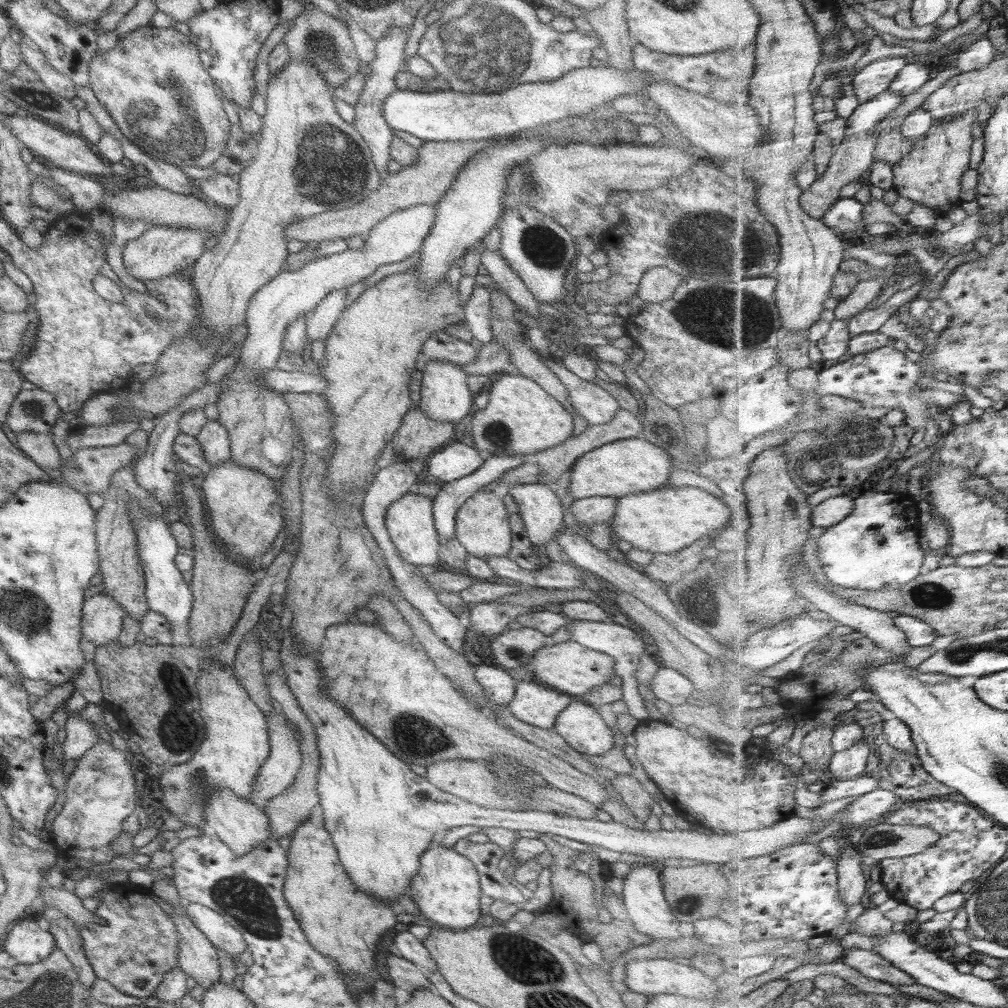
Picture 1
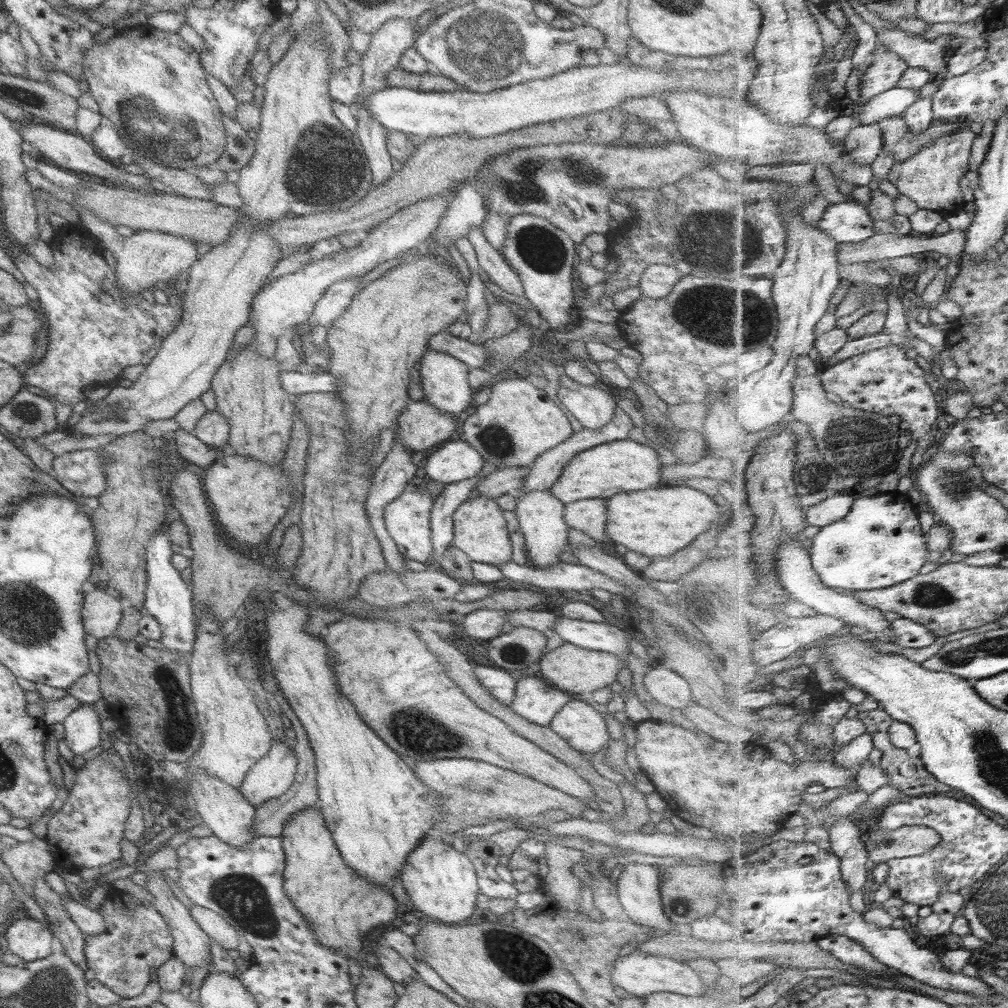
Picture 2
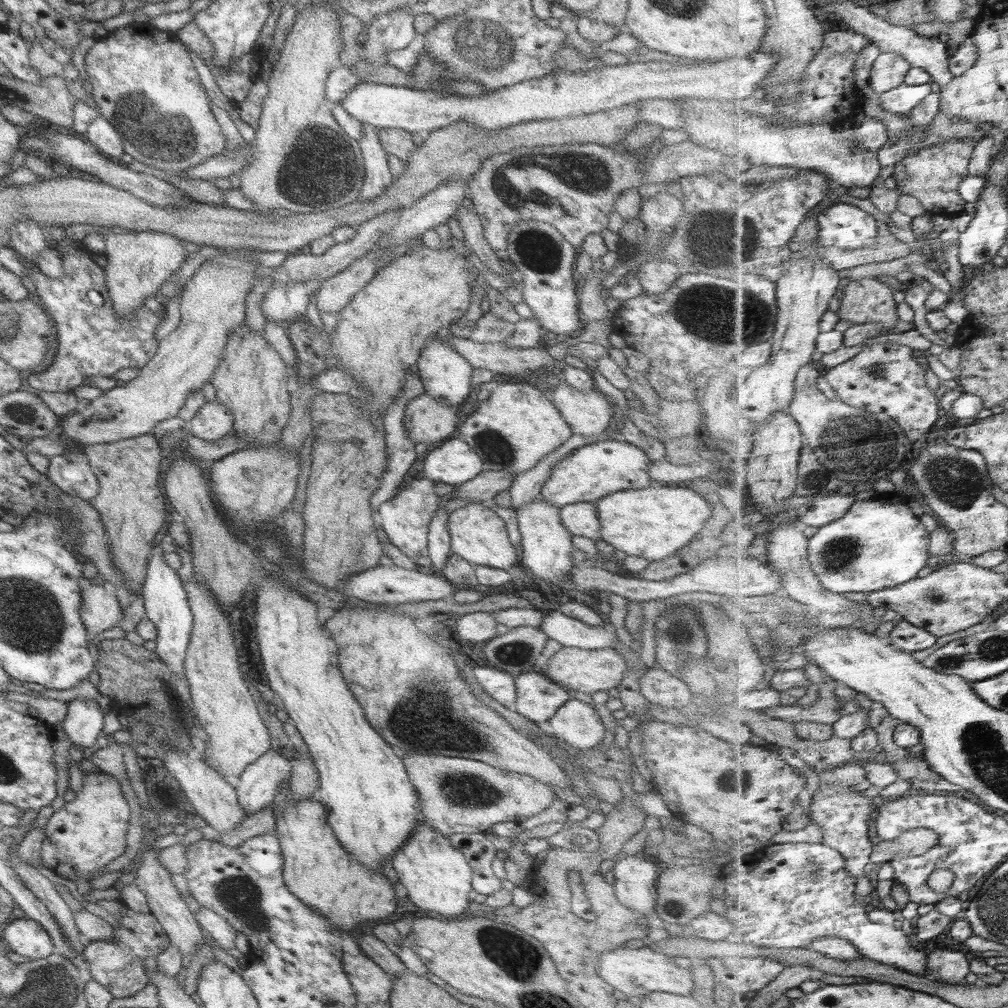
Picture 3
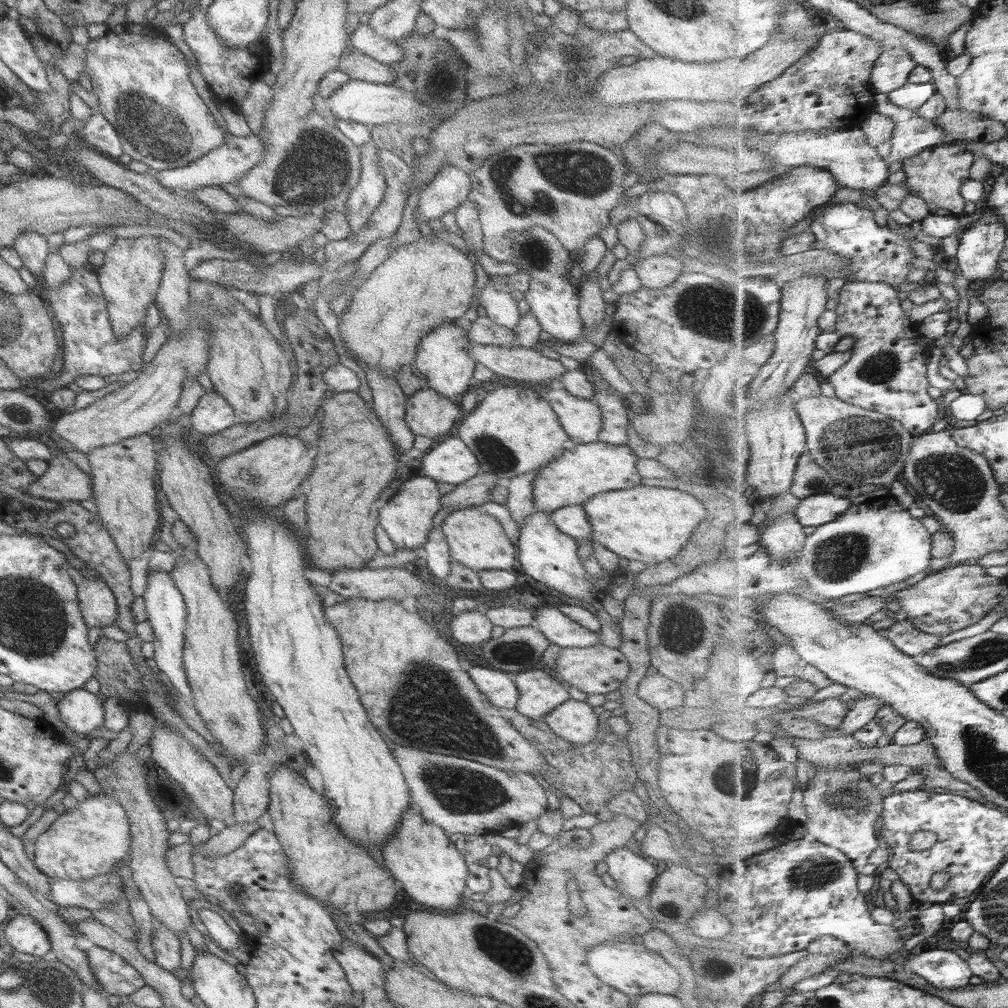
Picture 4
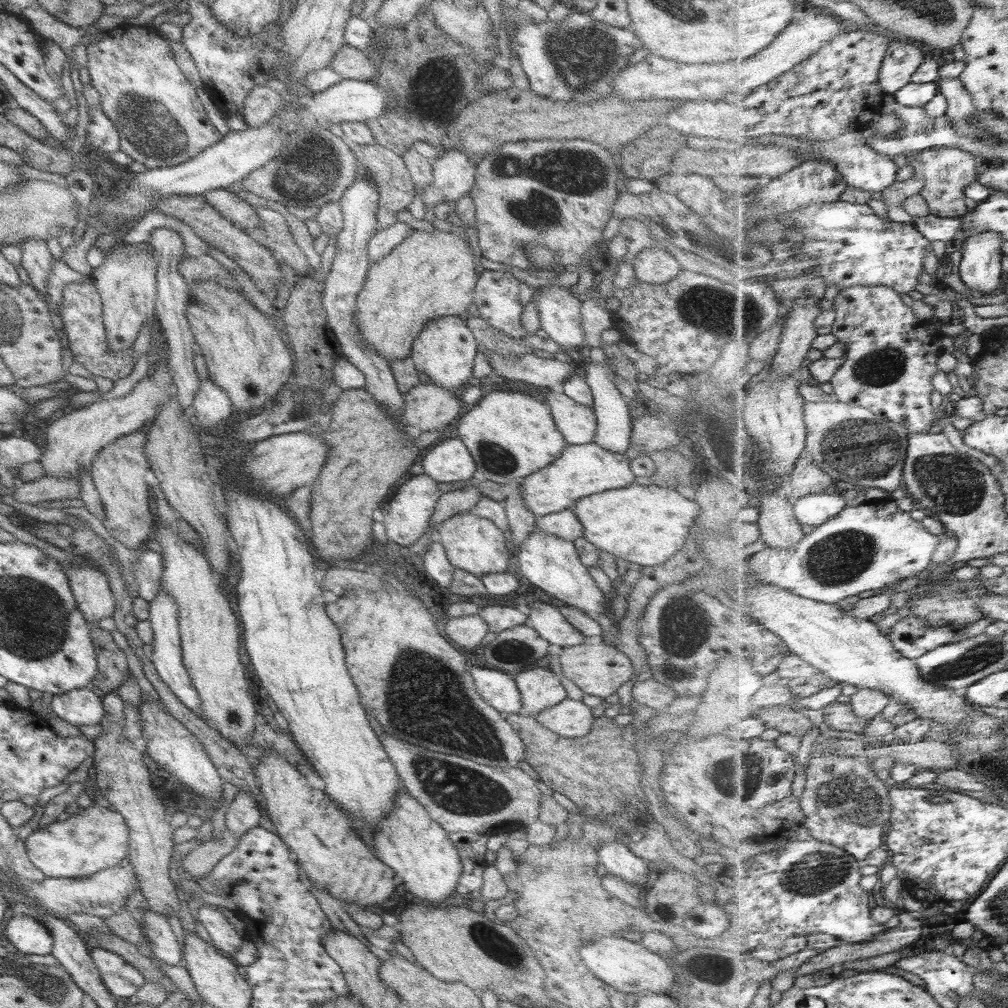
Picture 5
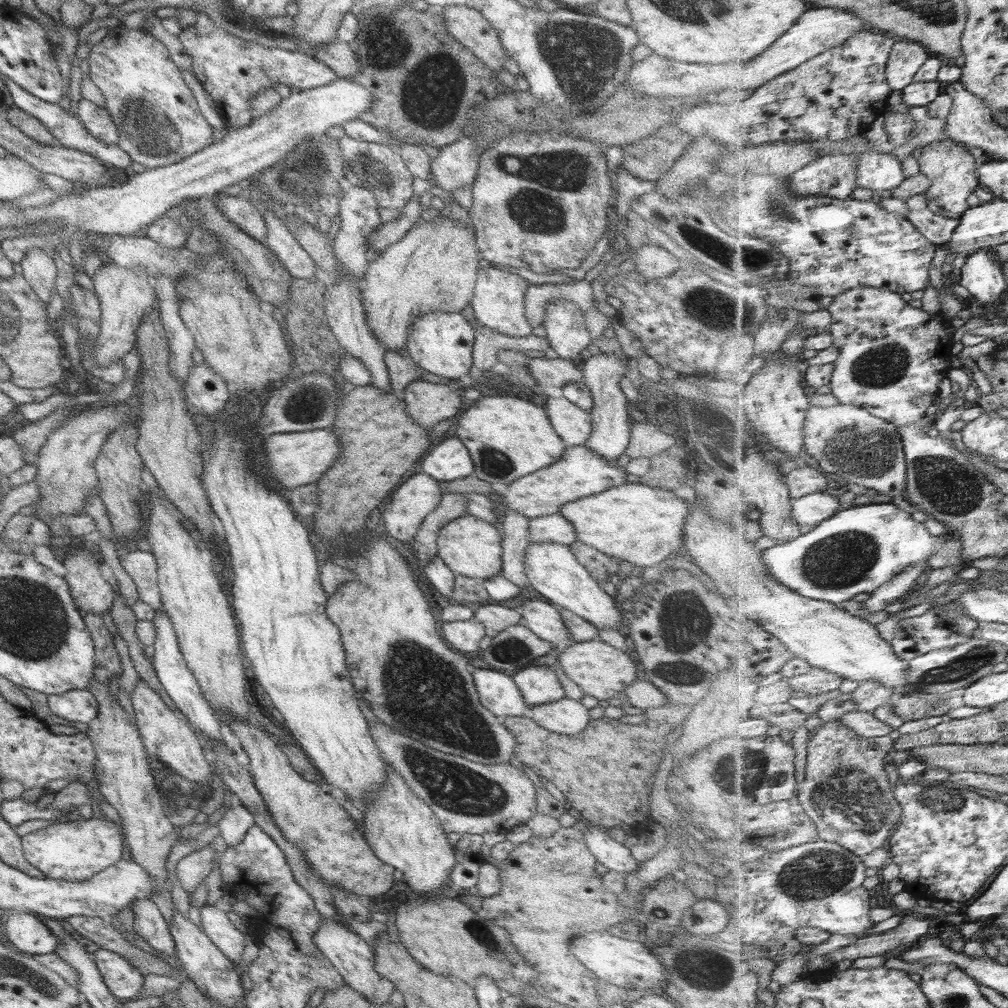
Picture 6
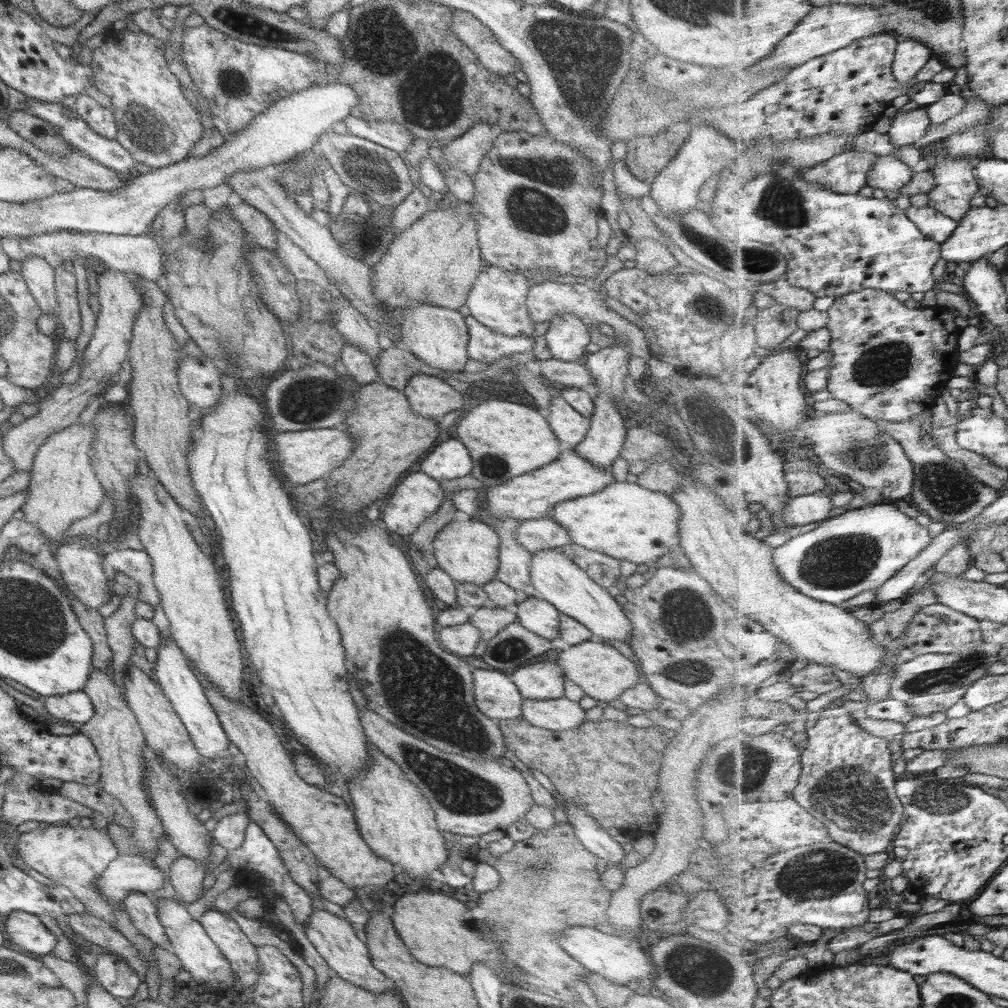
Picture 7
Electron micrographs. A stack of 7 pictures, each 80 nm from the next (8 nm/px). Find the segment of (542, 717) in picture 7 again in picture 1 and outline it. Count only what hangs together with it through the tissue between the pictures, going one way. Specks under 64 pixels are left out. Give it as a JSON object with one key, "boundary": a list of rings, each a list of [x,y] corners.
{"boundary":[[[573,699],[555,717],[555,732],[569,748],[579,754],[599,756],[613,746],[610,728],[605,725],[594,706]]]}

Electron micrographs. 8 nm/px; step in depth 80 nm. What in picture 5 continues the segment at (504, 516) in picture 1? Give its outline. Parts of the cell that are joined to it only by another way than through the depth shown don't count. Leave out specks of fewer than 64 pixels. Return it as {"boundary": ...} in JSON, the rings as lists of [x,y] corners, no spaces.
{"boundary":[[[469,511],[452,514],[436,526],[437,541],[445,551],[445,558],[451,567],[469,572],[471,575],[487,575],[503,573],[507,570],[510,548],[507,544],[506,533],[499,530],[493,521],[485,517],[479,518]]]}

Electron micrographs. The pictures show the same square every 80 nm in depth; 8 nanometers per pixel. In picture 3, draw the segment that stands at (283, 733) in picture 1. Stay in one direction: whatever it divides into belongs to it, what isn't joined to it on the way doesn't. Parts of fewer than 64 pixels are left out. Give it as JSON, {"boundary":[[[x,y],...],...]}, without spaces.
{"boundary":[[[271,750],[247,764],[234,788],[237,802],[246,816],[272,802],[280,784],[288,782],[290,770],[290,760]]]}

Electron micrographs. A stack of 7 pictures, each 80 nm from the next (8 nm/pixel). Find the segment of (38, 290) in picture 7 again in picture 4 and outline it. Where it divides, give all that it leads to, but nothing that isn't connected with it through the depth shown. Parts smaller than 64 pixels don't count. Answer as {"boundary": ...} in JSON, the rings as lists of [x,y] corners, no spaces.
{"boundary":[[[23,232],[17,235],[14,243],[10,246],[20,258],[22,266],[32,274],[37,284],[41,283],[40,272],[43,261],[48,253],[46,238],[35,232]]]}

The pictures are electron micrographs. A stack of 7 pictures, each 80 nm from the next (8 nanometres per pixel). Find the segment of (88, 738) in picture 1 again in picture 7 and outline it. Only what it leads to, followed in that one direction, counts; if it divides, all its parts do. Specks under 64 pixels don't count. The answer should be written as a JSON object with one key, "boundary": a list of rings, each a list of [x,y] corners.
{"boundary":[[[80,690],[59,696],[46,696],[43,702],[43,708],[49,716],[75,723],[77,726],[87,722],[93,715],[89,697]]]}

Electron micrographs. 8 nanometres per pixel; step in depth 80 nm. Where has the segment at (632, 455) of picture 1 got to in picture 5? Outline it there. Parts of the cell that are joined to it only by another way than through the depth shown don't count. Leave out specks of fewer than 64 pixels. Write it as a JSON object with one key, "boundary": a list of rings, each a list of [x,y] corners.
{"boundary":[[[595,444],[566,445],[559,457],[519,482],[519,496],[525,510],[534,516],[543,516],[568,509],[579,499],[615,488],[625,488],[633,483],[634,475],[623,454],[601,450]]]}

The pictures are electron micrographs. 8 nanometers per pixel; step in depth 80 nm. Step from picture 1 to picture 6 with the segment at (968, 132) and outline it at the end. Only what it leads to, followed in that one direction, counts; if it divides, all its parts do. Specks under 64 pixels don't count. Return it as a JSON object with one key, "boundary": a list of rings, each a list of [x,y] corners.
{"boundary":[[[949,138],[915,148],[911,153],[920,164],[920,172],[933,181],[926,192],[928,208],[940,216],[961,220],[963,213],[969,210],[967,198],[980,183],[977,162],[973,154],[969,154],[964,144]]]}

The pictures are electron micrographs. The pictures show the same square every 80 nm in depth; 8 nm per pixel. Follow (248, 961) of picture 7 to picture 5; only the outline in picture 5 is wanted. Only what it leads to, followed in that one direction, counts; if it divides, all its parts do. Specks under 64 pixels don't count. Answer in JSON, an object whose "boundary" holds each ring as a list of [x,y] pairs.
{"boundary":[[[204,905],[198,909],[197,918],[211,940],[210,945],[231,958],[231,955],[241,946],[244,938],[235,933],[227,918],[218,912],[217,908]]]}

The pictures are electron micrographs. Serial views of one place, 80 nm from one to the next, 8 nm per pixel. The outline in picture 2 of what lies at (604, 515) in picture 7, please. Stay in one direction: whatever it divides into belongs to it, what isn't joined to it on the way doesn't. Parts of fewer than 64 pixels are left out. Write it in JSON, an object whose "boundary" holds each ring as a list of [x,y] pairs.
{"boundary":[[[682,484],[660,485],[638,492],[619,493],[605,500],[607,518],[604,533],[607,541],[625,546],[631,552],[648,558],[669,556],[672,552],[687,546],[698,534],[709,528],[722,514],[719,512],[720,499],[711,498]]]}

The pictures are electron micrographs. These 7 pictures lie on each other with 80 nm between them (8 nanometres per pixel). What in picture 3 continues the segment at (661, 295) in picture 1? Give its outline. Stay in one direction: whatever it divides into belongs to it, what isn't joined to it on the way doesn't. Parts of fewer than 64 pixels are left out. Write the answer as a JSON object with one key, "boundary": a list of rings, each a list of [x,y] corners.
{"boundary":[[[652,260],[639,263],[636,279],[643,293],[661,294],[680,274],[682,271],[670,262]]]}

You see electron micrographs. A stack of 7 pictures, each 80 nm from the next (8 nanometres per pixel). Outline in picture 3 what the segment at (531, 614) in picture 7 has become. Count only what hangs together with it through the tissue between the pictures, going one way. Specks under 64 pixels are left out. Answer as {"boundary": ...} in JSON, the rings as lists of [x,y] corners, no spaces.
{"boundary":[[[558,610],[544,613],[539,630],[545,633],[547,639],[579,650],[613,649],[619,639],[607,625],[583,624],[583,621],[565,616]]]}

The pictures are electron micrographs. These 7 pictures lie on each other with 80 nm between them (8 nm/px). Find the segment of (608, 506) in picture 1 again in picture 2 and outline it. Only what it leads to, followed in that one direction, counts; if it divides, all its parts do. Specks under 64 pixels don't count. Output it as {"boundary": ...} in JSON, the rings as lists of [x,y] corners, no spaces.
{"boundary":[[[605,499],[577,500],[563,506],[565,524],[584,532],[598,544],[607,541],[604,526],[607,518]]]}

